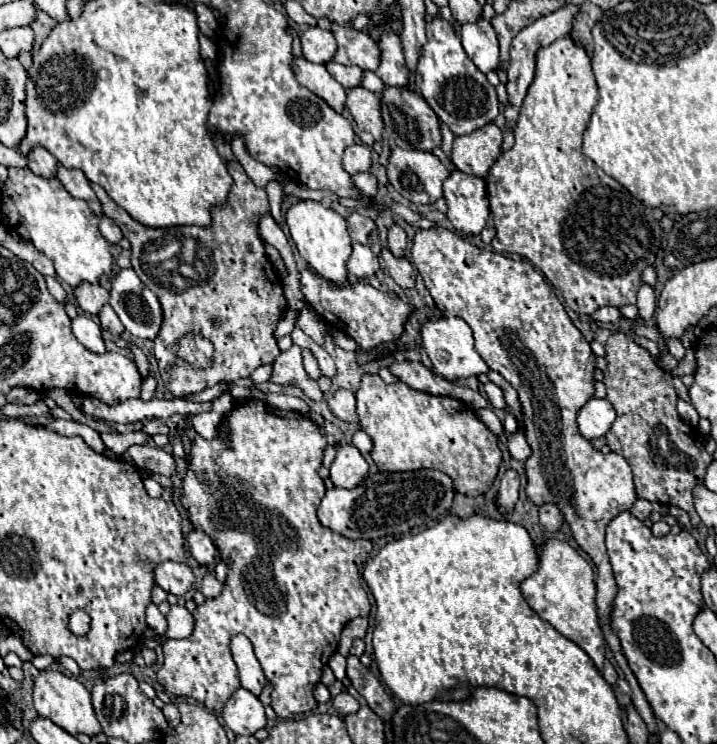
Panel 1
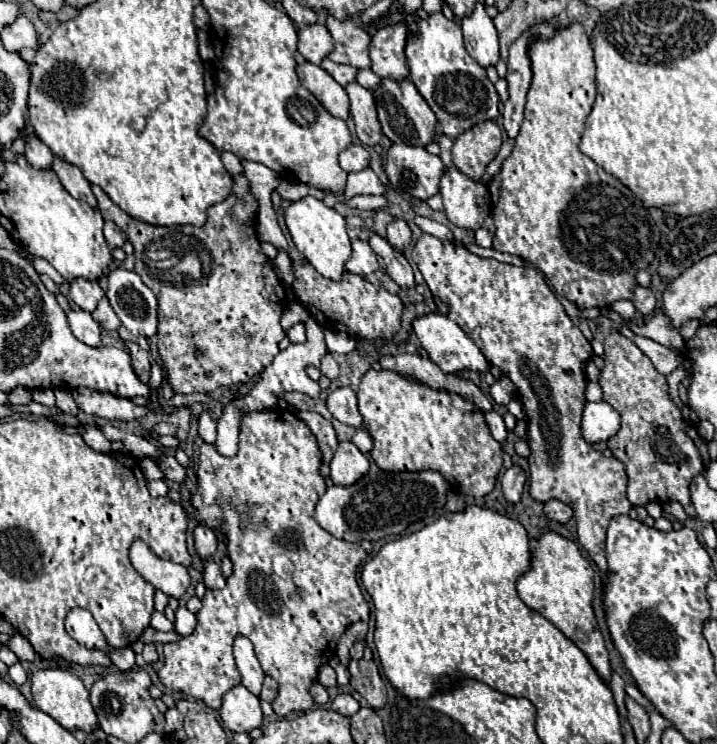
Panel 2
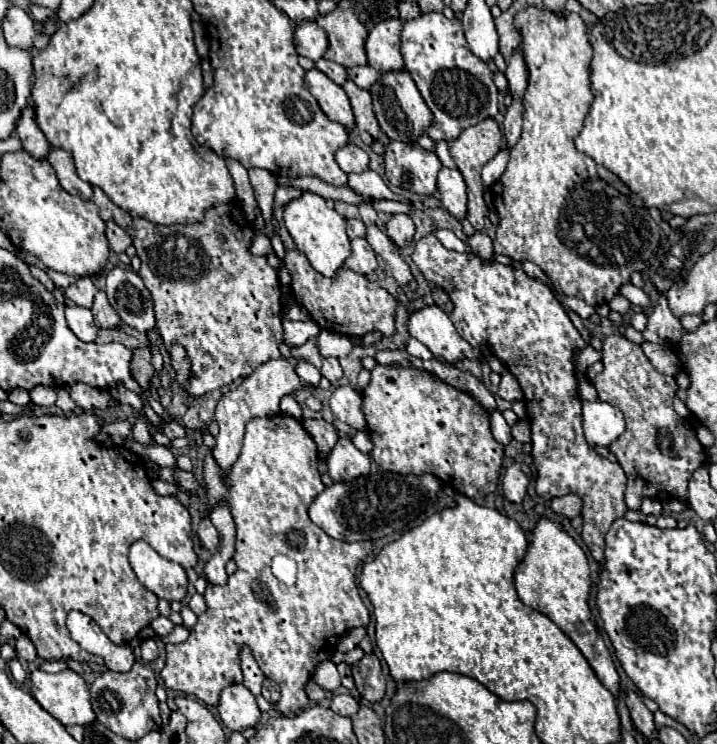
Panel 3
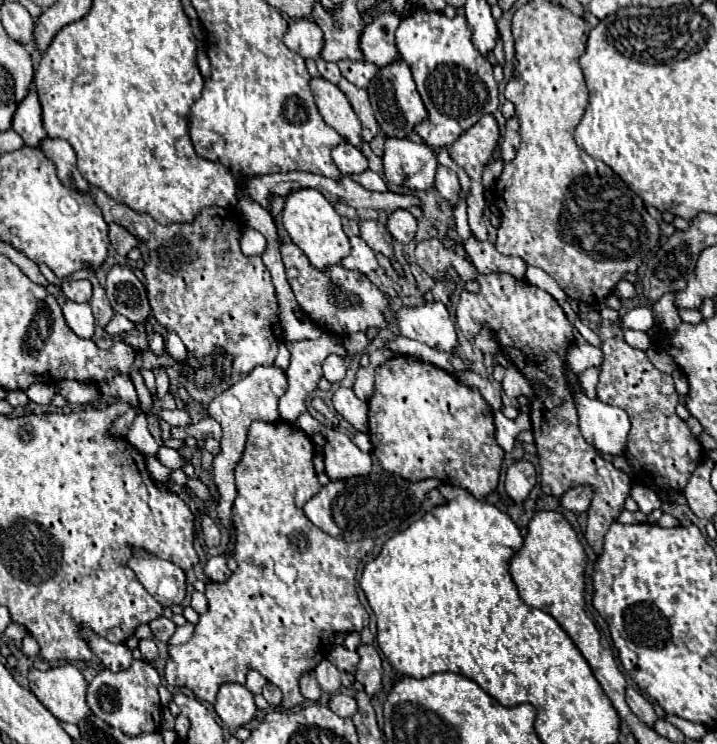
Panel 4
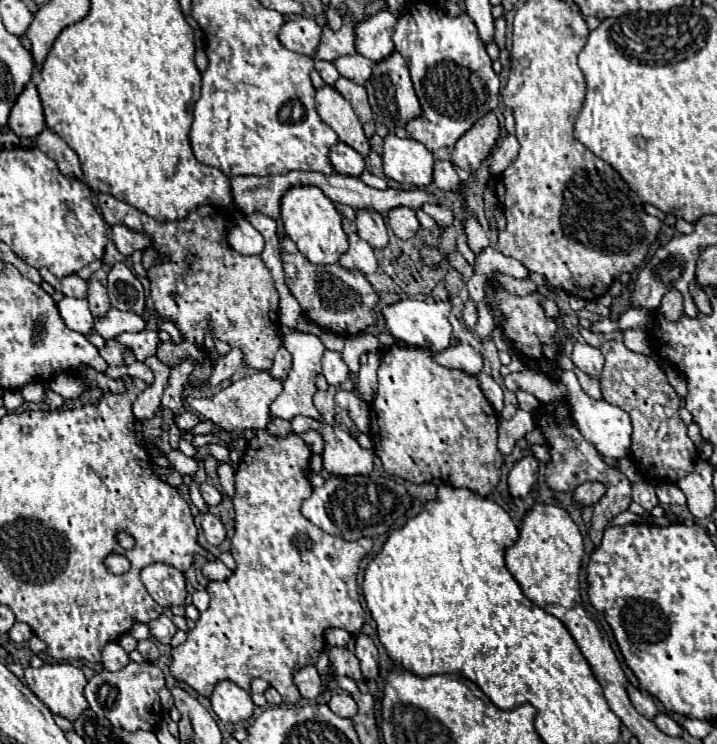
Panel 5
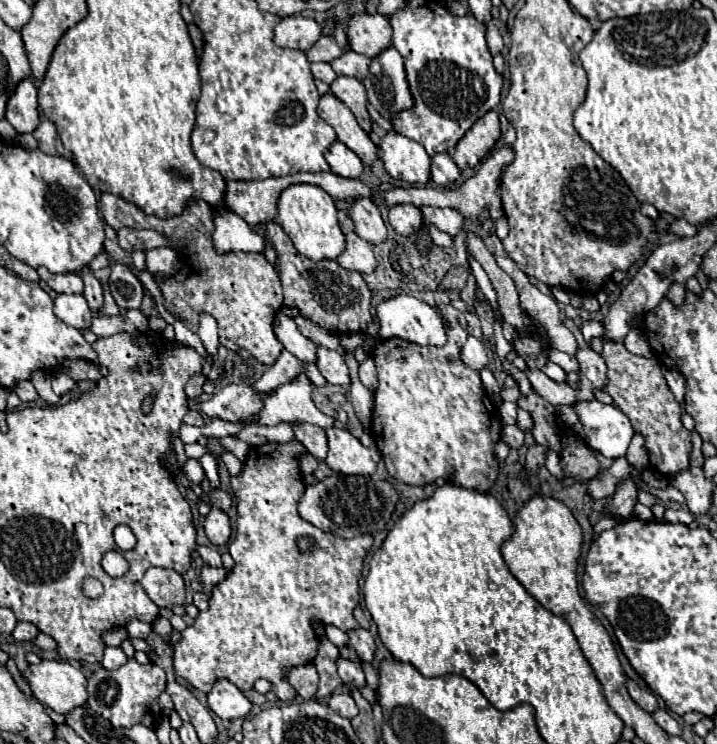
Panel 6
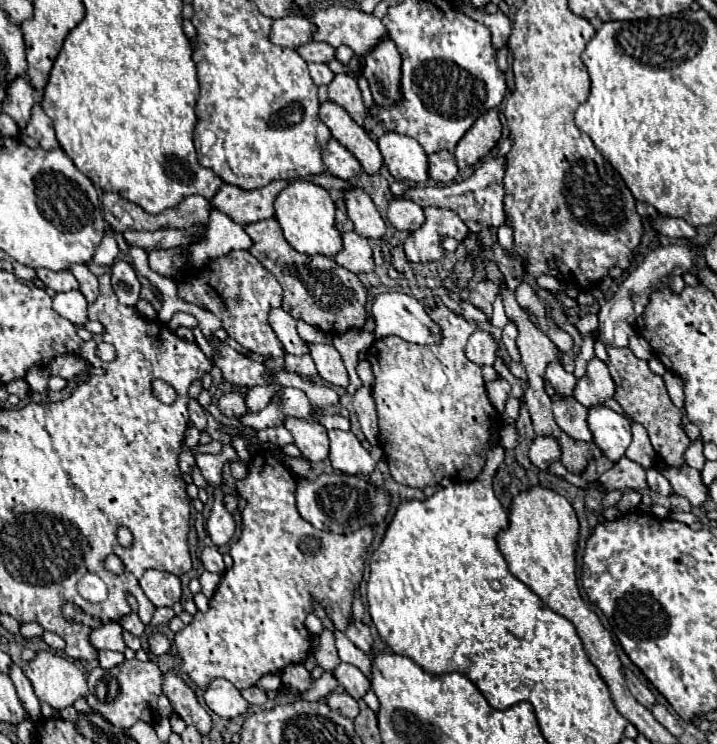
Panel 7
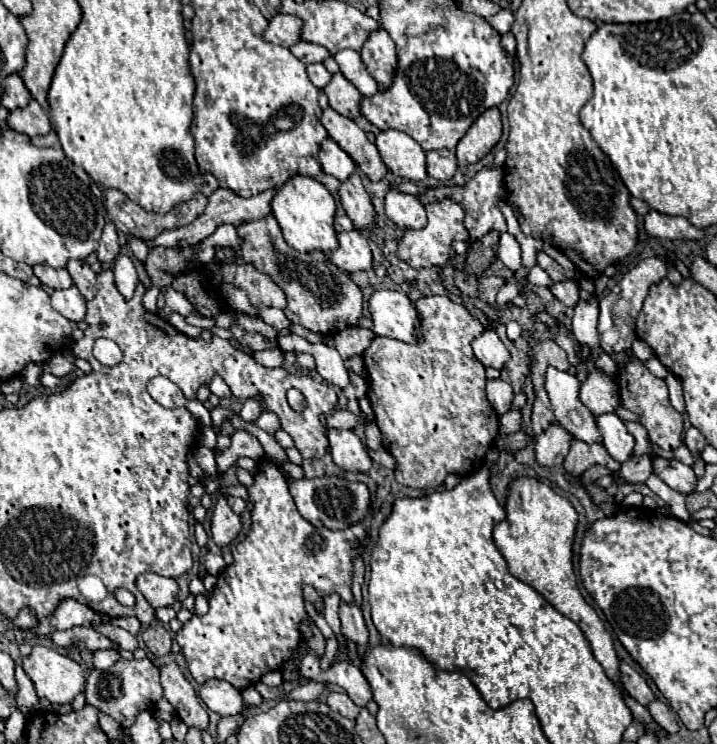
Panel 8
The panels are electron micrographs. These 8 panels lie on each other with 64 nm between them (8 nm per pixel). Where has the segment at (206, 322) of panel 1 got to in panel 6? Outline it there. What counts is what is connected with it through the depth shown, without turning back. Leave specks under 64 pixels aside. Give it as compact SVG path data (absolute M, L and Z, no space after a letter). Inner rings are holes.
M102 194L102 216L106 224L114 230L120 228L150 228L162 232L170 238L170 246L176 248L186 262L182 262L180 276L170 276L164 282L156 276L158 286L166 298L166 310L184 318L184 324L190 330L198 330L198 314L206 312L218 320L220 336L236 342L240 348L248 350L258 362L274 364L284 350L280 340L272 330L276 312L282 306L282 286L274 266L264 258L264 254L252 252L228 252L216 254L212 248L212 208L200 198L192 198L184 212L170 218L148 216L136 204L126 202L116 194ZM192 260L192 266L188 262ZM196 268L196 270L190 270Z

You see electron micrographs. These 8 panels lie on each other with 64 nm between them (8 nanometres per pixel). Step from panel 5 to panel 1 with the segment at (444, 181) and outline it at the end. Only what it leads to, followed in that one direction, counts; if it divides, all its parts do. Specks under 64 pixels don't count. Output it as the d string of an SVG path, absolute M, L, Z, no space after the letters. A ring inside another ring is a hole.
M452 170L444 182L444 200L448 204L448 220L464 234L480 234L490 216L486 182L478 176L468 176Z

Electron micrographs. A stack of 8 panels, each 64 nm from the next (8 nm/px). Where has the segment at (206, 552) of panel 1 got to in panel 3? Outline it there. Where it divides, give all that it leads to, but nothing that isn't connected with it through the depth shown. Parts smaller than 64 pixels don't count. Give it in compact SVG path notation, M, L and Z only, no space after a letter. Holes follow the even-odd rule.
M206 516L206 518L202 518L202 522L200 522L200 526L198 526L198 536L200 536L200 542L202 542L202 546L206 548L206 550L218 550L218 546L220 546L220 534L218 534L218 530L214 528L214 524L210 522L210 518Z

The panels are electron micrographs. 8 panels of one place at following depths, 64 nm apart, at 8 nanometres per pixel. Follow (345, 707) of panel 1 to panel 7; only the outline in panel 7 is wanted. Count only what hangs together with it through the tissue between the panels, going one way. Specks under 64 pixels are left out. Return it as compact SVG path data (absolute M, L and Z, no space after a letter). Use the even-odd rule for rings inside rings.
M332 692L328 698L328 706L336 712L340 712L346 718L356 718L358 716L358 702L348 696L346 692Z

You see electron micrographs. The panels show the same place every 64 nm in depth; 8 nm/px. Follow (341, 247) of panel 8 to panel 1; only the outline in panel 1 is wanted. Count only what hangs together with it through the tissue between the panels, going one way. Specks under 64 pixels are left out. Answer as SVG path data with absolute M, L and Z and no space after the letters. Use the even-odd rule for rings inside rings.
M356 242L352 244L352 256L346 266L348 266L348 272L358 280L374 276L380 268L378 256L374 254L374 250L366 244L356 244Z

